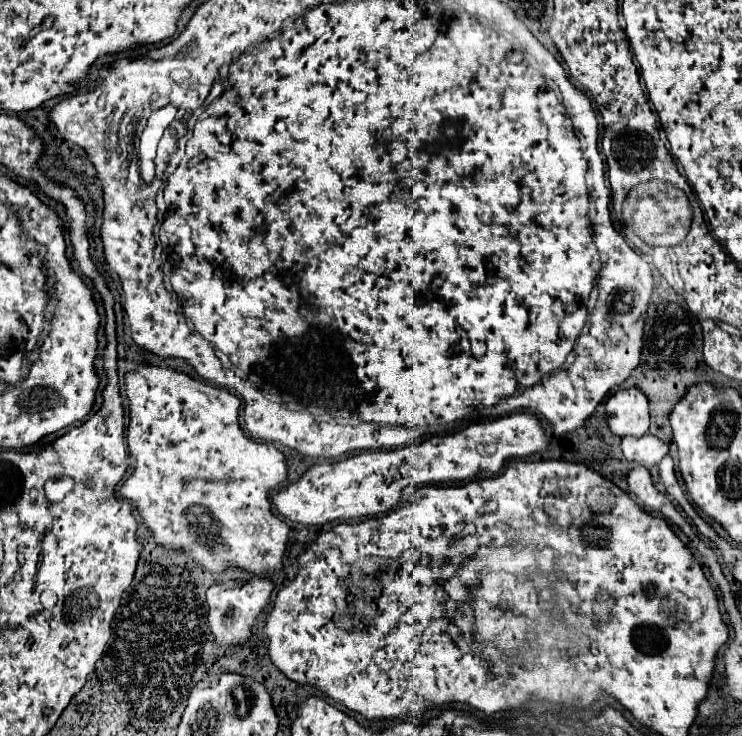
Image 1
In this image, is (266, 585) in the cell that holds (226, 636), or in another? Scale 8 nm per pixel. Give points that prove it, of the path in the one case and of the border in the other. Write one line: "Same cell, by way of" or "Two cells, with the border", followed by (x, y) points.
Same cell, by way of (245, 609)

